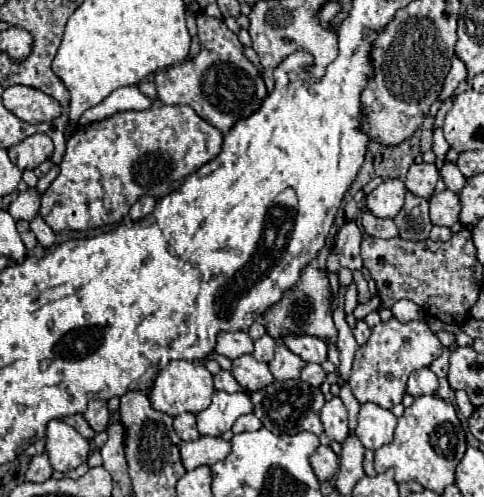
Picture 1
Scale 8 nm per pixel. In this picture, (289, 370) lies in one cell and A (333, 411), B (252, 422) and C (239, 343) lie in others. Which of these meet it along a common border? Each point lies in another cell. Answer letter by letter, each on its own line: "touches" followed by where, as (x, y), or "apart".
A: apart
B: apart
C: apart

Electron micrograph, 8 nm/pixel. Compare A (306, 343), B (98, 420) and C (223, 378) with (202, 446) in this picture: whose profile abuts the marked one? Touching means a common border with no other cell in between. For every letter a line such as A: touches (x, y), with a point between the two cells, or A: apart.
A: apart
B: apart
C: apart

